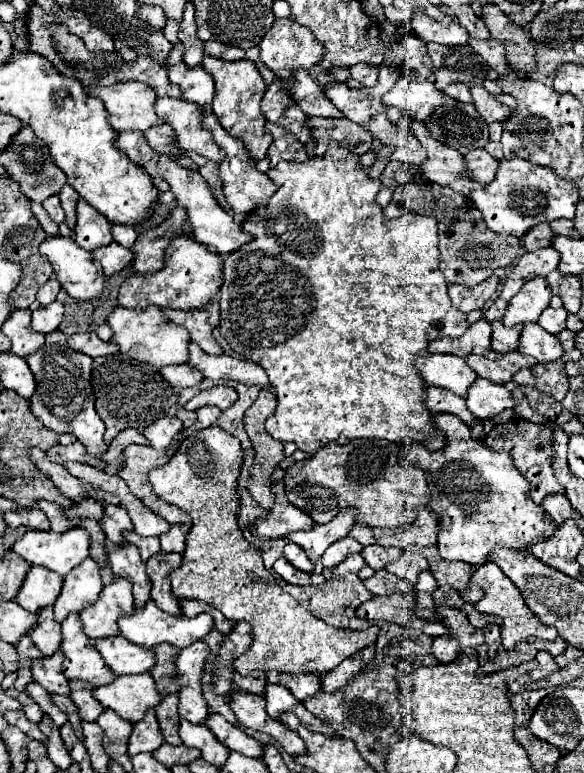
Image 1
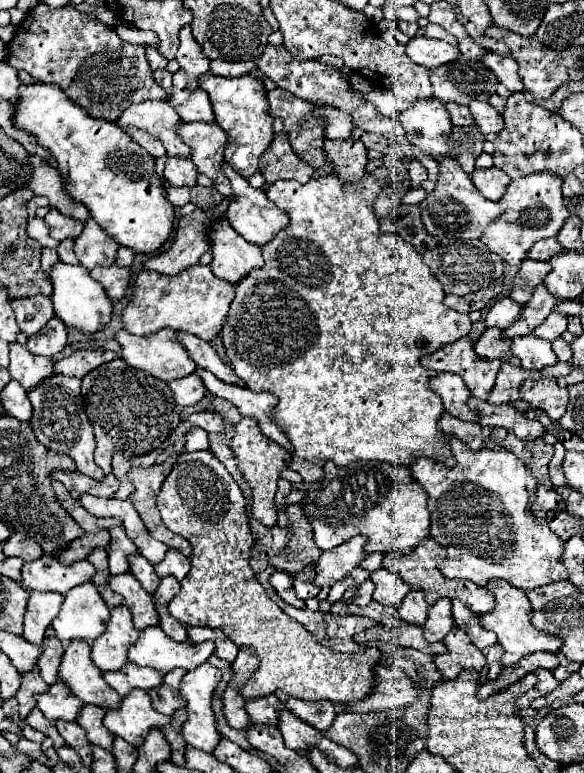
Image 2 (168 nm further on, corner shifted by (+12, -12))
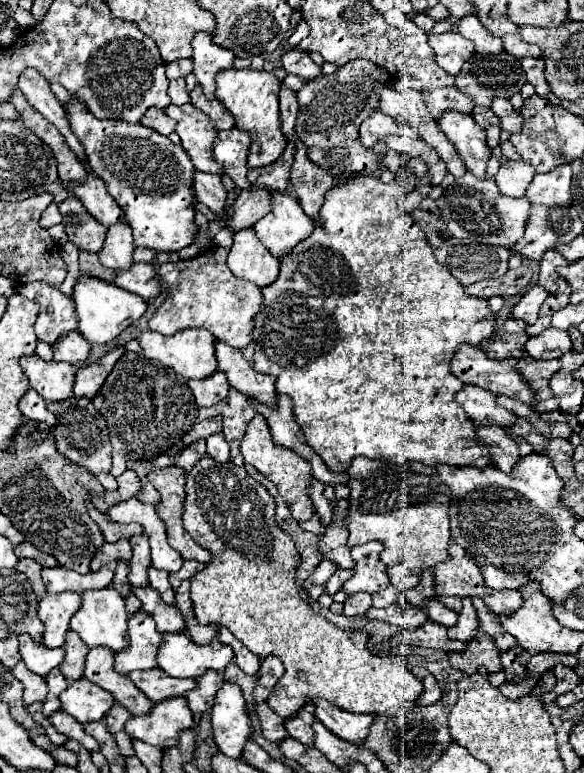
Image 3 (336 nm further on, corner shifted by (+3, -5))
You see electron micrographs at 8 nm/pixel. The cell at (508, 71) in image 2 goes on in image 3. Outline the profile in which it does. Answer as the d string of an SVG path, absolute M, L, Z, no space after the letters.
M523 58L521 60L521 66L525 70L527 82L535 88L535 92L539 96L547 96L549 94L549 86L547 86L545 76L543 76L543 68L545 68L543 58Z

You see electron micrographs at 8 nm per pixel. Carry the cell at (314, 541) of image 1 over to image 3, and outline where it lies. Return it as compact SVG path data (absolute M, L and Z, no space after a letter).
M367 542L351 548L351 558L355 560L355 566L353 566L353 576L341 588L345 594L355 594L355 592L371 594L389 584L389 578L385 574L385 564L379 560L381 550L383 550L381 542Z

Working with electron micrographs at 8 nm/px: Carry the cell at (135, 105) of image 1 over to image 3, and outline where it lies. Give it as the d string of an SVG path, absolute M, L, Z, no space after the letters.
M169 104L165 108L165 114L177 122L175 132L181 138L183 148L187 150L189 158L193 160L195 168L201 172L213 172L213 174L223 174L221 166L213 160L213 140L217 136L215 126L205 118L201 110L197 110L193 104L183 104L175 106Z

